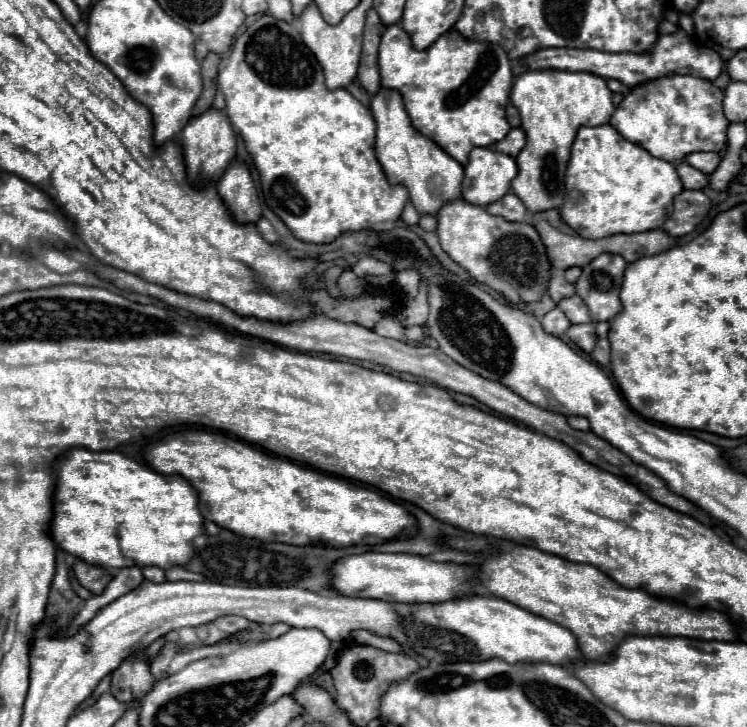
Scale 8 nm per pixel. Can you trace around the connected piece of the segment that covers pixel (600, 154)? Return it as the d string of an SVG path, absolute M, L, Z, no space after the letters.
M610 124L594 128L582 126L572 146L572 158L566 170L566 196L560 214L562 220L572 226L582 238L606 238L614 234L648 232L654 228L662 228L662 224L670 216L674 198L682 190L684 188L674 164L650 156L650 152L620 136L620 132Z

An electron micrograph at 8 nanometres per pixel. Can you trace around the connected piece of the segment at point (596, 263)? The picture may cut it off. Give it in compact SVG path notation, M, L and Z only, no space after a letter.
M602 254L596 260L592 260L586 268L582 268L582 276L576 282L576 292L586 302L594 322L612 320L614 316L618 316L622 312L620 288L622 288L626 266L628 264L622 260L622 256L618 256L618 254Z

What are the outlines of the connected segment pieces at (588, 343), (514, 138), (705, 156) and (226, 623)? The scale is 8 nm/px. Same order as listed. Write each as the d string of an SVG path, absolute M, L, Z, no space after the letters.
M576 324L576 326L570 326L566 336L570 338L570 342L574 342L580 350L584 350L586 354L590 354L594 350L594 344L596 344L596 332L594 332L594 324Z
M512 128L504 140L494 144L494 150L516 158L518 152L524 148L524 144L526 144L526 134L522 132L522 128Z
M694 152L694 154L686 156L686 162L688 162L690 166L698 168L700 172L704 172L704 174L710 176L710 174L718 168L720 156L718 156L716 152Z
M222 616L214 622L220 630L224 630L226 634L236 634L240 630L246 630L250 626L250 622L242 616Z

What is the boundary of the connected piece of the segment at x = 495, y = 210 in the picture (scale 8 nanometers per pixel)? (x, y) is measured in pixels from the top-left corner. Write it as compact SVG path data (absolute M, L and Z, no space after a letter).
M512 192L506 194L504 198L496 200L494 204L488 204L486 210L494 216L502 216L508 222L522 222L526 218L526 206Z

